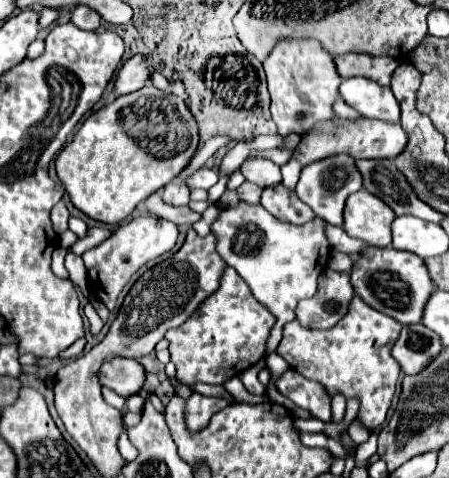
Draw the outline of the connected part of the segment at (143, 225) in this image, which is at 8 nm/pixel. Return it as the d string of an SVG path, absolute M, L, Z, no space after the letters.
M143 215L135 217L129 223L121 225L107 241L101 245L85 251L81 257L87 267L87 281L91 293L109 309L113 311L115 301L121 293L121 289L127 285L131 275L149 259L159 257L161 253L167 253L173 249L177 241L177 225L171 221L163 221L155 215Z

